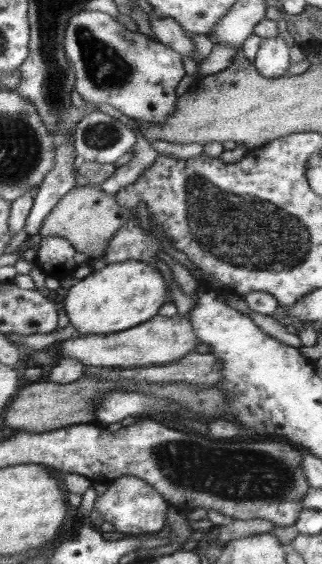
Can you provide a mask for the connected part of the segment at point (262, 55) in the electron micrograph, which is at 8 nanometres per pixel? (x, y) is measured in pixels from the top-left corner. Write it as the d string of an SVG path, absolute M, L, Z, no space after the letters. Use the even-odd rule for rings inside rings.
M278 36L262 39L253 60L253 67L266 78L285 75L288 68L288 47L286 41Z

